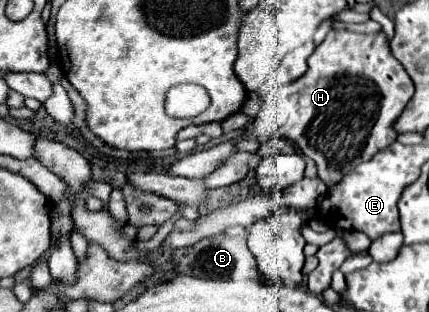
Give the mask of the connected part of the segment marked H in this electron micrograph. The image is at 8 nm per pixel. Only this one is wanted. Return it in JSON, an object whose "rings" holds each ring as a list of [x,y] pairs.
{"rings":[[[331,29],[325,41],[315,47],[315,51],[307,59],[307,71],[293,83],[285,87],[289,111],[295,109],[295,125],[291,125],[289,133],[279,131],[279,135],[287,137],[295,143],[307,157],[317,163],[317,173],[327,181],[327,187],[335,185],[339,177],[347,175],[355,165],[369,161],[379,149],[389,147],[395,143],[397,133],[393,123],[413,97],[413,81],[403,69],[403,65],[391,55],[389,39],[383,31],[379,33],[349,33],[349,31],[335,31]]]}

